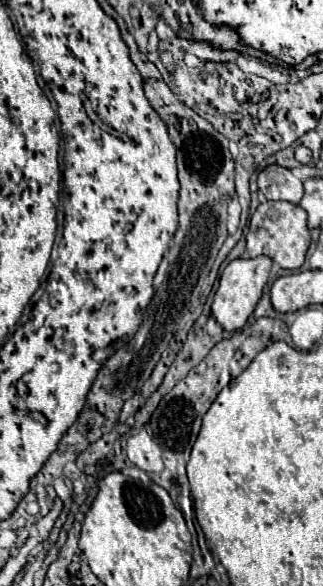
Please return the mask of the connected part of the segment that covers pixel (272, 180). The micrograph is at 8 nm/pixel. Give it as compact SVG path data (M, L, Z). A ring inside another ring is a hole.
M269 165L259 173L259 191L267 199L281 199L289 203L299 203L303 197L303 183L285 167Z

